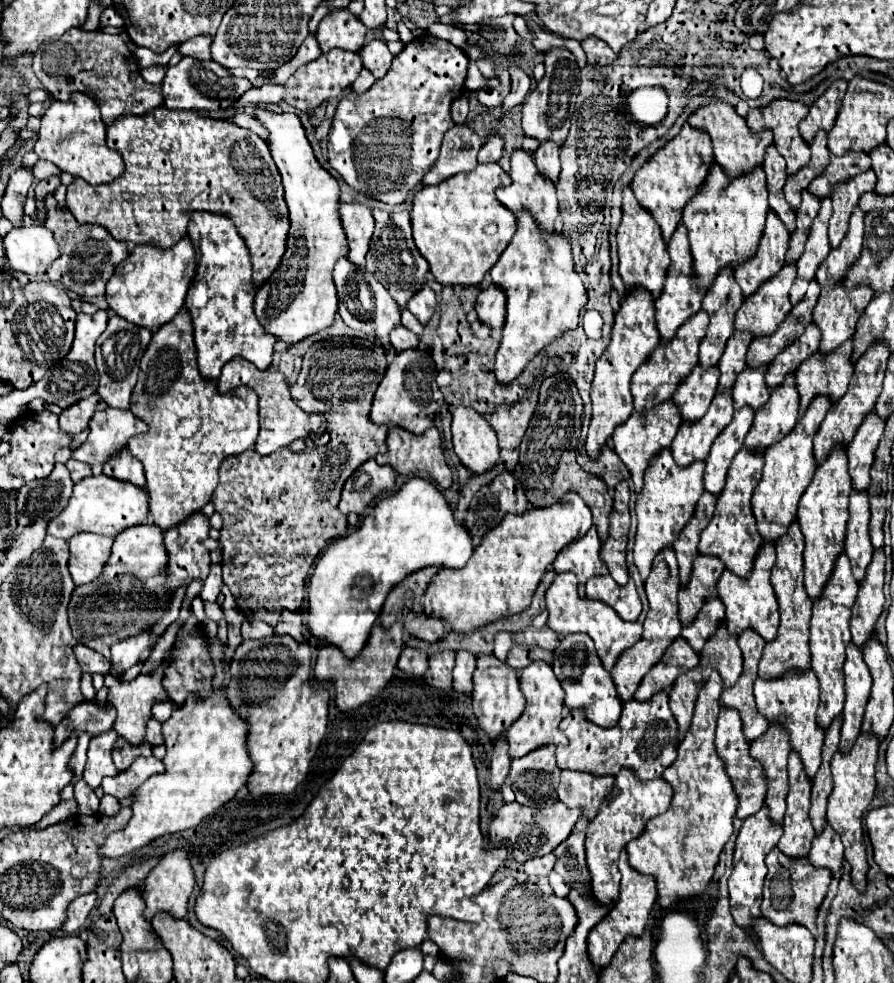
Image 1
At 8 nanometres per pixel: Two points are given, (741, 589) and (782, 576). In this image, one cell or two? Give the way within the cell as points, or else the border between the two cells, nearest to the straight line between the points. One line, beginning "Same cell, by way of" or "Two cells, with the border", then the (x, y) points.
Two cells, with the border (766, 641), (776, 639), (780, 624), (777, 597), (770, 581), (770, 573), (772, 573), (772, 567), (776, 560), (775, 542)

